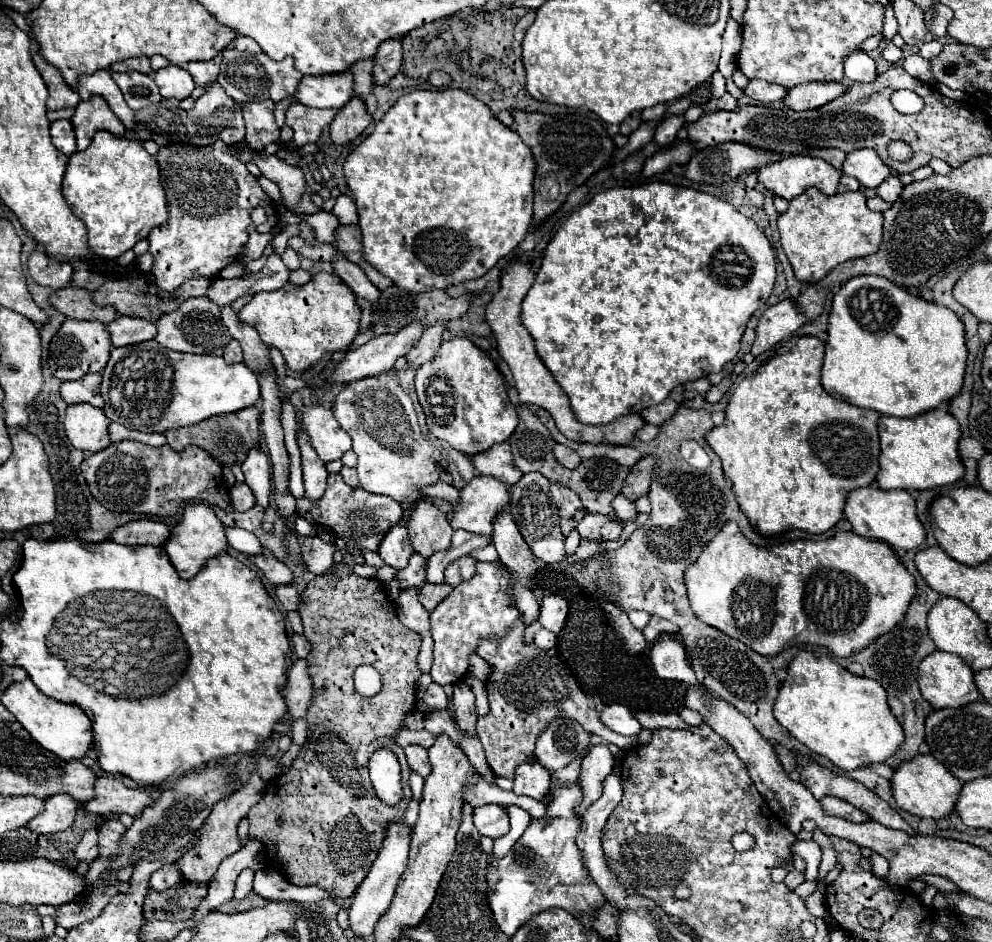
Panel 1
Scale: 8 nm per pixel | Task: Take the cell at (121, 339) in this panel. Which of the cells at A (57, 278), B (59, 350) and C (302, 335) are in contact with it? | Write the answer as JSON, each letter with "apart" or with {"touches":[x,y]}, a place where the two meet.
{"A":"apart","B":{"touches":[109,335]},"C":"apart"}

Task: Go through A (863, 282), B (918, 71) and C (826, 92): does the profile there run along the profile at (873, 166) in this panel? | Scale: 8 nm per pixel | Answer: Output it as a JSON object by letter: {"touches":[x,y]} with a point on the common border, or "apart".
{"A":"apart","B":"apart","C":"apart"}

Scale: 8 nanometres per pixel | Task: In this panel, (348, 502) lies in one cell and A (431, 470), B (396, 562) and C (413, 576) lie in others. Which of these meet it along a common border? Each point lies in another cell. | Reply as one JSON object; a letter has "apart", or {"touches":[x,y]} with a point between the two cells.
{"A":{"touches":[380,494]},"B":{"touches":[385,535]},"C":"apart"}

